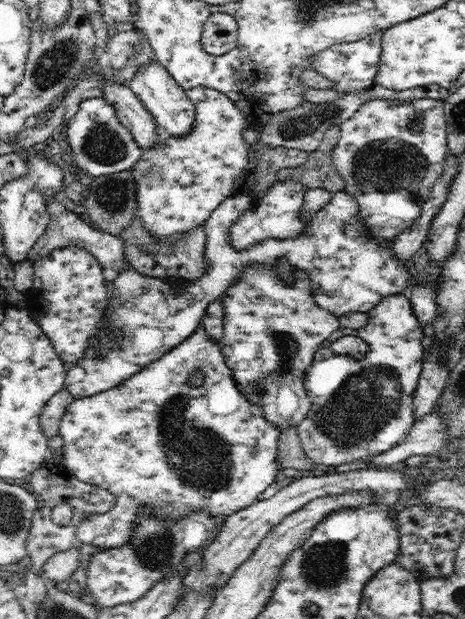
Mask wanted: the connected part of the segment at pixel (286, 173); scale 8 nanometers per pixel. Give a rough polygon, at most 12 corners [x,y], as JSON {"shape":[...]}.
{"shape":[[340,125],[330,128],[303,165],[281,168],[278,181],[292,179],[305,190],[345,189],[332,160]]}

